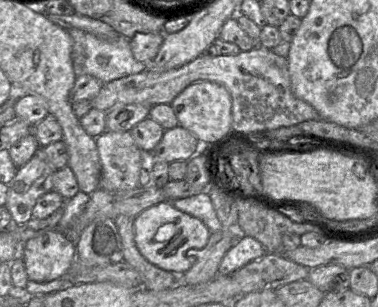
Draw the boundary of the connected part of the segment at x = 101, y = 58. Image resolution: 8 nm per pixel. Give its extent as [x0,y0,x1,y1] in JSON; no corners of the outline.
[65,29,149,83]

